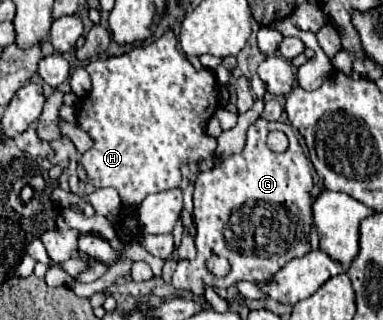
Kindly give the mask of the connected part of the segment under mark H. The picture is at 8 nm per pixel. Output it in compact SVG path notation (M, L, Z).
M166 32L162 38L158 38L156 42L152 44L142 44L134 50L130 50L128 54L122 54L122 56L112 56L112 58L106 58L106 60L92 60L88 62L86 66L90 78L92 78L92 90L90 94L80 102L80 110L78 110L78 120L80 120L80 126L94 138L94 146L82 154L82 164L92 180L92 184L96 188L104 188L104 186L112 186L120 192L120 198L124 204L140 204L148 194L154 194L154 192L160 192L160 190L168 190L168 188L176 188L180 186L180 164L184 162L198 162L198 160L204 160L204 158L210 158L216 150L216 138L210 138L206 134L206 122L212 118L212 114L216 112L218 108L218 82L216 82L216 76L214 72L206 70L206 68L194 68L186 56L182 52L178 52L176 48L176 36L172 32Z

